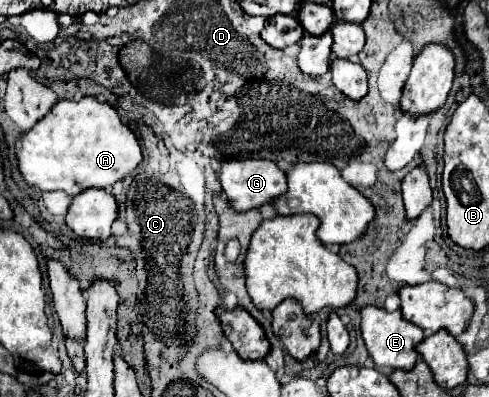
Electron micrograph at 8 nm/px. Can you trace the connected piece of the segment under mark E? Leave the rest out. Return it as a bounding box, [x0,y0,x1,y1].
[360,306,424,370]

